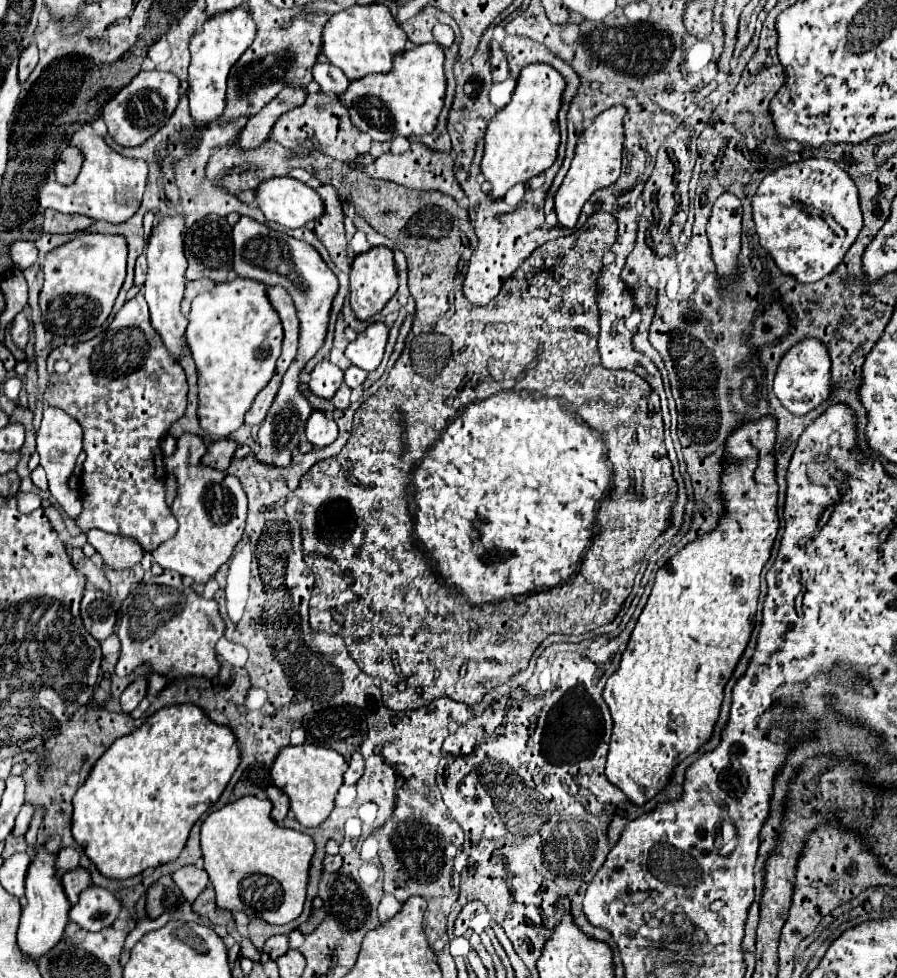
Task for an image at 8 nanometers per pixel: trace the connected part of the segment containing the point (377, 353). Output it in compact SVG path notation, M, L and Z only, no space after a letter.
M383 322L369 324L361 334L357 334L353 342L347 344L345 356L351 360L351 364L355 364L365 372L375 370L381 364L387 344L387 334L389 328Z

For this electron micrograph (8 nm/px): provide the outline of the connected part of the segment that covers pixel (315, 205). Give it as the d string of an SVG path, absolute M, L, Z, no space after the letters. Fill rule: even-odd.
M269 178L255 188L255 202L263 216L285 228L301 228L323 214L319 194L307 184L289 178Z

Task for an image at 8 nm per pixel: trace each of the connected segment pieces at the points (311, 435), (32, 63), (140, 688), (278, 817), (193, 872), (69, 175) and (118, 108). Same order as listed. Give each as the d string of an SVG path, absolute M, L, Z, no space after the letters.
M315 410L309 416L309 420L307 420L305 434L307 434L307 440L313 446L323 448L323 446L329 446L331 442L335 442L335 438L337 438L337 424L335 424L335 420L329 414Z
M29 44L21 58L19 58L19 82L25 82L29 78L29 74L33 72L33 68L37 66L37 60L39 60L39 54L37 54L37 46L35 44Z
M139 676L121 694L121 708L123 708L123 712L125 714L133 712L139 706L139 702L145 698L145 694L147 694L147 676Z
M269 786L269 788L267 788L267 796L269 796L269 800L273 802L271 818L273 818L275 822L281 822L281 820L287 816L287 812L289 812L289 798L287 798L277 786Z
M183 866L179 868L175 874L173 874L173 880L175 884L181 888L183 896L193 902L201 892L203 888L207 886L209 882L209 876L203 868L197 868L197 866Z
M65 148L61 158L57 160L55 164L55 178L59 184L71 184L75 182L79 170L81 170L81 162L83 162L83 156L79 156L81 152L77 148Z
M139 72L111 102L107 102L101 110L101 116L107 124L111 138L119 146L139 146L147 138L151 138L161 124L173 114L179 102L179 78L169 72Z

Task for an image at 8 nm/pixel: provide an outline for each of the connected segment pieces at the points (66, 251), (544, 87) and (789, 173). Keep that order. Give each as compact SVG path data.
M81 232L77 238L53 248L43 262L45 282L39 294L45 328L59 336L79 336L101 326L109 318L123 286L125 262L127 240L121 234Z
M531 64L521 70L511 102L493 116L485 134L481 174L491 184L491 200L503 198L509 188L529 182L555 162L559 146L557 110L563 88L565 80L549 64Z
M805 158L793 164L779 166L771 174L767 174L753 198L753 220L761 246L773 256L773 260L785 274L795 276L803 284L817 282L831 274L863 228L857 184L843 168L839 168L829 158Z

